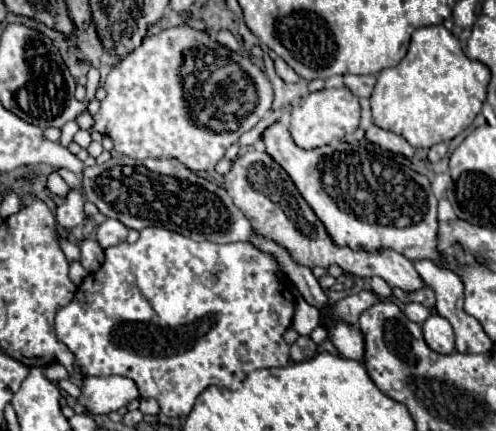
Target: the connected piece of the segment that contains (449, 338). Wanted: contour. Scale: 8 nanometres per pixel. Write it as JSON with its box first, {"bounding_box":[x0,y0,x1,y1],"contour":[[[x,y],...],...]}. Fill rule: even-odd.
{"bounding_box":[423,314,455,354],"contour":[[[433,314],[425,324],[423,324],[423,336],[429,348],[433,348],[439,354],[451,354],[455,350],[455,334],[451,324],[439,316]]]}

